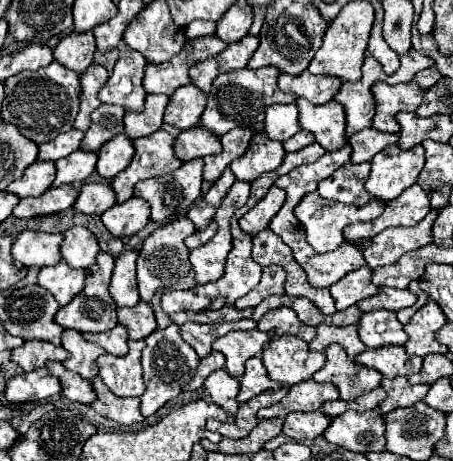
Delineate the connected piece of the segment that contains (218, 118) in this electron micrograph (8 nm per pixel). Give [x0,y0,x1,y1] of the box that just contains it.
[201,67,295,135]

